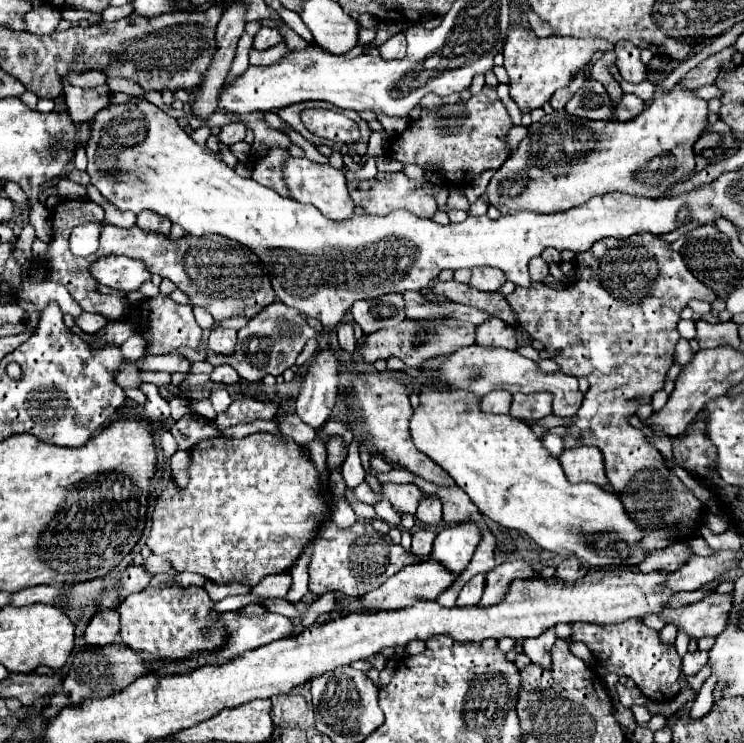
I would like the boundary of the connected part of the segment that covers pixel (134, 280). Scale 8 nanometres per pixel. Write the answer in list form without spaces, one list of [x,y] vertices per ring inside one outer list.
[[[101,257],[91,265],[93,277],[111,289],[117,291],[137,291],[145,281],[151,279],[151,273],[143,265],[143,261],[135,261],[131,257]]]

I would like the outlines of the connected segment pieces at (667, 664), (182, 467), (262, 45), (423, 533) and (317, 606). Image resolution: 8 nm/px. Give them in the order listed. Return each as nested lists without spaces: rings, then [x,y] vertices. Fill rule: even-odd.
[[[631,619],[617,625],[571,625],[573,641],[581,641],[589,647],[595,659],[601,665],[607,665],[607,671],[625,675],[637,683],[641,693],[651,701],[671,701],[679,693],[679,675],[681,675],[681,657],[673,645],[661,645],[657,631],[643,625],[639,619]]]
[[[177,451],[171,457],[171,475],[175,477],[179,487],[187,485],[187,463],[189,463],[189,455],[187,451]]]
[[[261,27],[261,31],[255,35],[253,39],[253,49],[269,49],[273,45],[277,45],[279,41],[283,41],[283,37],[279,35],[279,31],[275,27]]]
[[[417,529],[413,533],[413,553],[419,555],[419,557],[425,557],[431,553],[431,547],[433,547],[433,539],[435,539],[435,533],[433,531],[427,531],[427,529]]]
[[[325,593],[325,595],[321,595],[317,601],[313,601],[313,603],[309,605],[305,617],[301,617],[301,619],[295,617],[295,619],[291,619],[291,621],[293,621],[295,625],[309,627],[309,625],[315,623],[315,619],[317,619],[321,613],[329,613],[329,611],[335,609],[335,599],[337,599],[335,593]]]

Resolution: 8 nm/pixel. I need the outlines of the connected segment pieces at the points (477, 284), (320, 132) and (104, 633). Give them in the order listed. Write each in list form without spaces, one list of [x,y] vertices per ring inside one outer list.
[[[479,267],[479,269],[471,269],[471,279],[467,285],[479,291],[497,291],[501,283],[505,283],[505,275],[499,269]]]
[[[305,109],[301,113],[301,121],[311,133],[327,141],[355,143],[361,137],[355,121],[331,109]]]
[[[115,609],[97,613],[85,629],[85,641],[91,647],[111,645],[115,643],[117,635],[119,635],[119,613]]]

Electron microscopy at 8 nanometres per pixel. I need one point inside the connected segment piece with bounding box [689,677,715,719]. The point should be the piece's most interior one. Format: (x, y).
(704, 702)

